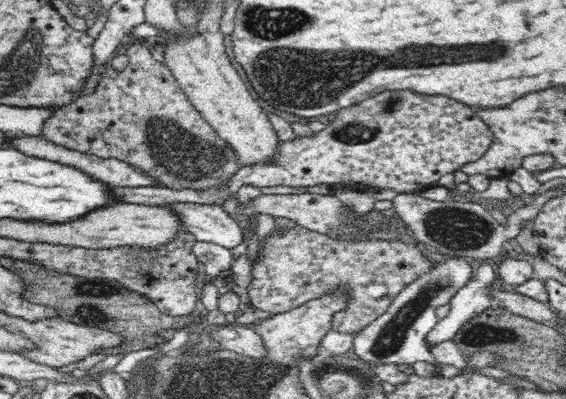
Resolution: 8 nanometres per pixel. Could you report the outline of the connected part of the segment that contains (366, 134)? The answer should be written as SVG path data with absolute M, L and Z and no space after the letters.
M410 90L380 92L368 100L341 108L334 120L312 136L280 141L271 163L240 168L222 187L206 191L172 191L168 188L112 187L118 203L166 206L174 202L222 206L244 185L263 187L313 187L325 184L365 184L397 193L416 193L435 186L444 174L454 173L463 164L476 162L493 143L491 128L476 112L448 96L422 96Z

